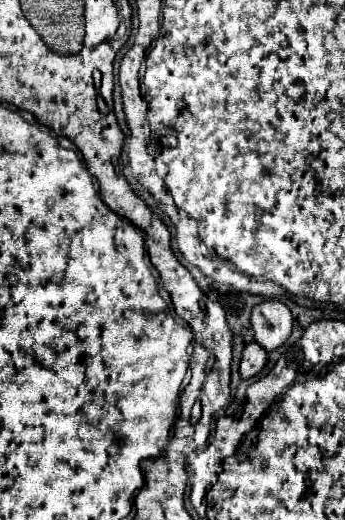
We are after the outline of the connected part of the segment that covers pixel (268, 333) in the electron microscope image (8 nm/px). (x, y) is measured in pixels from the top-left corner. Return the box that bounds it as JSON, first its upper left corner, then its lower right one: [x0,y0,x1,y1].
[250,299,294,351]

